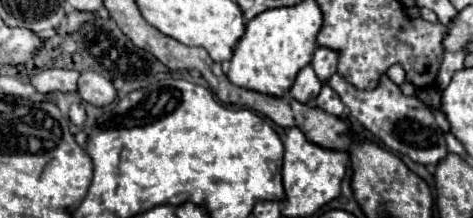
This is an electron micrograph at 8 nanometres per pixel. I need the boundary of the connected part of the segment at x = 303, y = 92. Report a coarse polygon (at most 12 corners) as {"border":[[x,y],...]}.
{"border":[[311,65],[299,69],[291,97],[315,99],[323,83]]}

